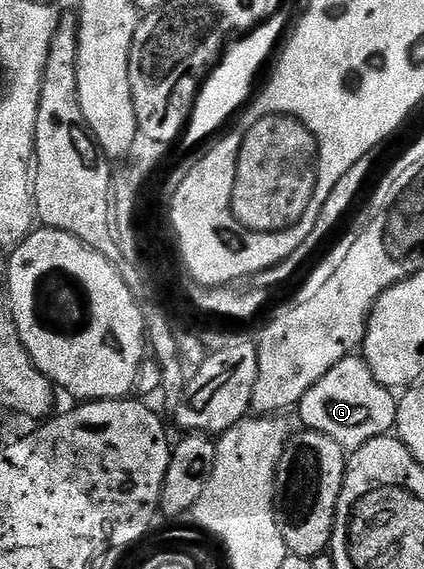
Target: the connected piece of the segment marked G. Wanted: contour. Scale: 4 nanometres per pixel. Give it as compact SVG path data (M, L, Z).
M354 353L339 365L332 367L328 373L301 398L299 412L306 428L318 431L331 441L335 441L346 452L352 453L357 448L367 445L367 441L390 434L397 421L398 400L393 399L394 392L375 381L375 373L365 363L360 354Z

